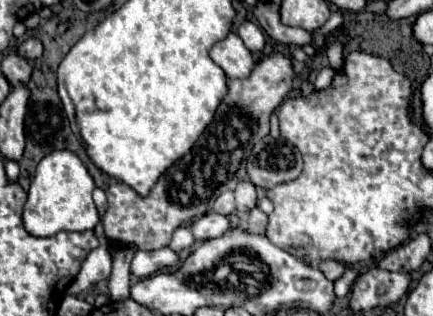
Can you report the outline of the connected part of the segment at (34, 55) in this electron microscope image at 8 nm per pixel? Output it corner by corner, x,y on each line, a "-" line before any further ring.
30,37
18,45
18,55
24,59
38,59
42,57
42,43
36,37

